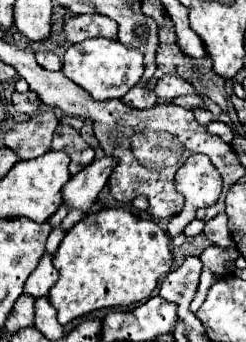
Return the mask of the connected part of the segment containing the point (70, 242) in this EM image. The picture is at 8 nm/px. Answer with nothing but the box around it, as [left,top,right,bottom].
[48,209,170,325]

